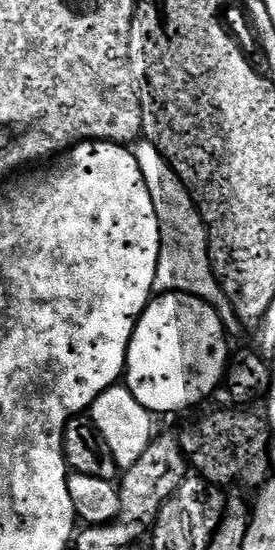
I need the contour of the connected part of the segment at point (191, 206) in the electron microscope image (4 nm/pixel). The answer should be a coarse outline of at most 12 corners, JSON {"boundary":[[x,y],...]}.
{"boundary":[[152,142],[133,149],[161,228],[155,290],[201,297],[232,339],[243,319],[207,257],[191,191]]}

